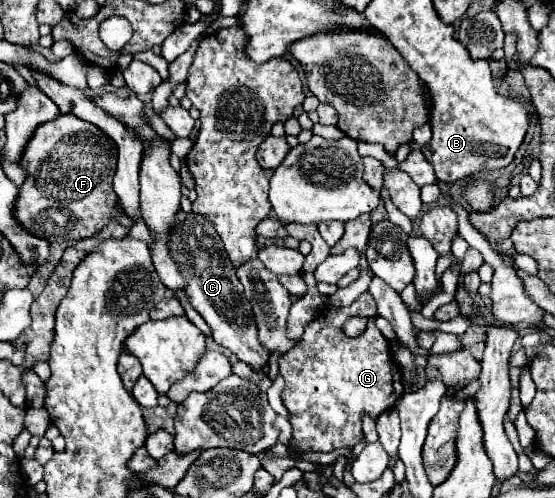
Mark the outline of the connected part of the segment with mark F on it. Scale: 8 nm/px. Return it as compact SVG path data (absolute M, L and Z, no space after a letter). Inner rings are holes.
M60 114L44 122L32 134L20 166L26 172L26 180L18 188L16 220L38 238L48 242L76 242L96 234L116 212L116 192L112 190L116 146L98 126L74 114Z

